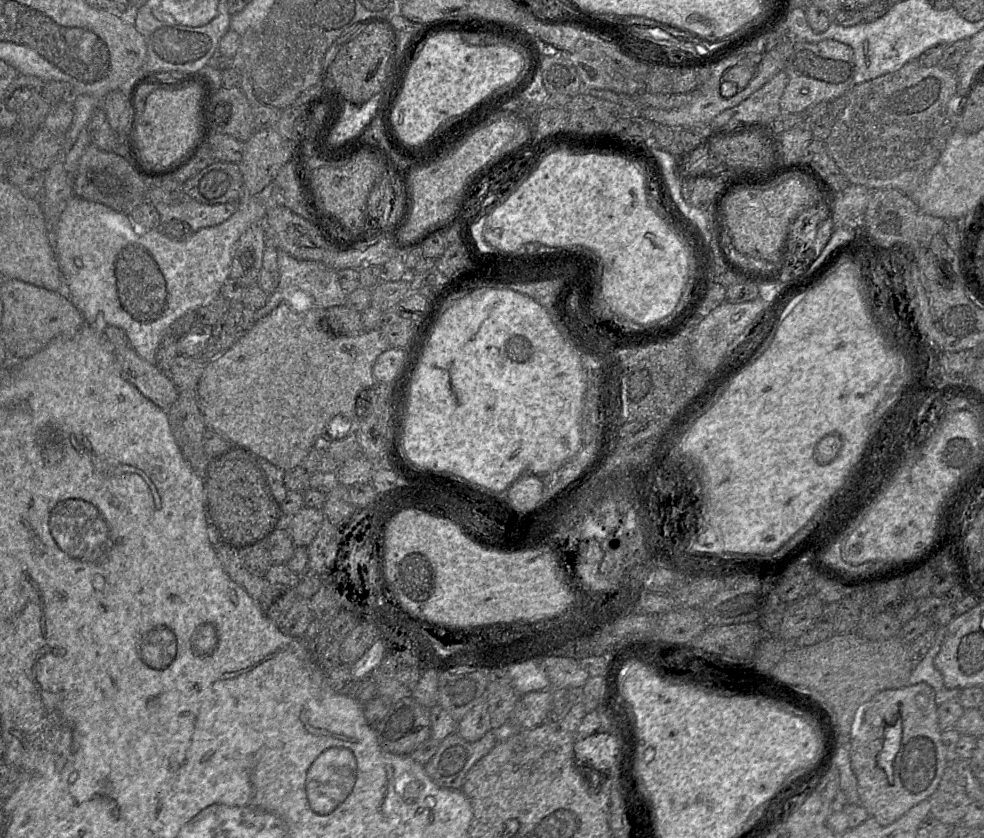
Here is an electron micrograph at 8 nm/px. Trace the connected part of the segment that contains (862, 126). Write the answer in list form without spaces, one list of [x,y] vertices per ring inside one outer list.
[[[917,60],[910,61],[894,72],[884,74],[860,84],[854,84],[848,91],[848,103],[846,107],[835,117],[835,124],[830,135],[824,142],[826,143],[830,157],[851,185],[860,185],[866,187],[868,190],[893,188],[906,195],[911,195],[921,184],[923,177],[935,165],[943,151],[948,137],[956,126],[957,115],[959,114],[961,104],[962,102],[958,102],[958,82],[955,69],[947,69],[939,65],[927,67],[921,65]]]

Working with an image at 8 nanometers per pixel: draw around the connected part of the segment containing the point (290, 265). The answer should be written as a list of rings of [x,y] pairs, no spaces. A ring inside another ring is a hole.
[[[278,250],[280,281],[277,288],[269,294],[266,304],[254,312],[255,321],[265,317],[279,304],[285,303],[296,311],[310,309],[328,309],[332,306],[345,305],[348,293],[344,291],[338,271],[325,262],[299,260],[288,253]]]

